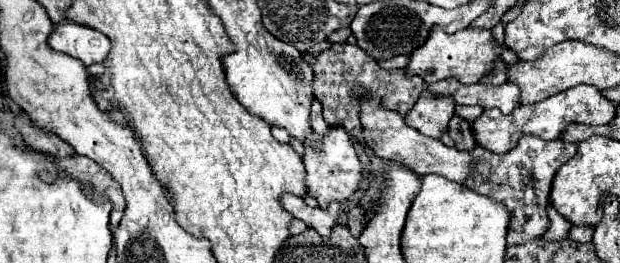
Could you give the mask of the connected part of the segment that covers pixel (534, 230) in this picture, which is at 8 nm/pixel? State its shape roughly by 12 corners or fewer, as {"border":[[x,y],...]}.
{"border":[[477,145],[465,185],[507,207],[507,245],[549,229],[551,181],[577,145]]}

